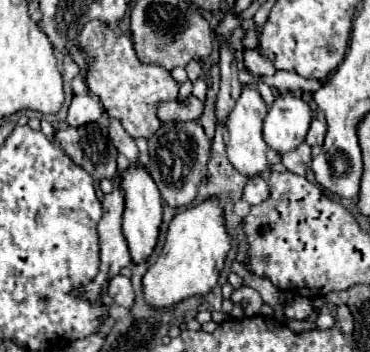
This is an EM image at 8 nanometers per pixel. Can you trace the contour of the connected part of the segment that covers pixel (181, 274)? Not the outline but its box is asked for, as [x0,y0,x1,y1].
[143,197,231,309]

